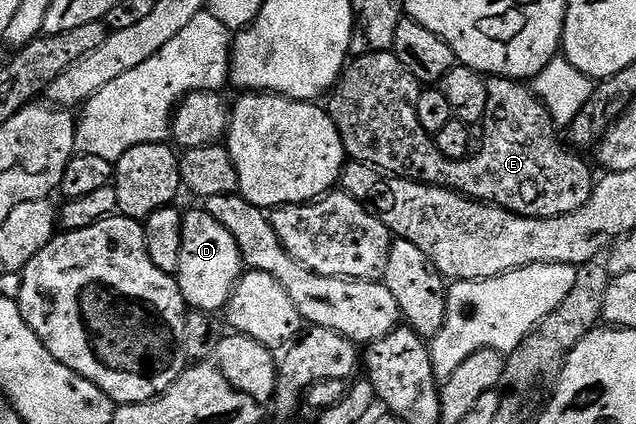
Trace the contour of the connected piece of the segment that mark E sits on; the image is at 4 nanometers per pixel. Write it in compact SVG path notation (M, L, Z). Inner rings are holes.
M393 51L355 57L340 73L326 103L328 117L342 138L345 153L352 160L361 160L390 176L436 184L519 216L565 216L590 202L594 187L591 166L580 157L583 155L579 151L565 143L552 115L527 83L488 80L486 114L482 121L484 145L480 153L478 148L475 154L462 160L446 158L436 148L433 133L422 130L415 105L421 87Z

